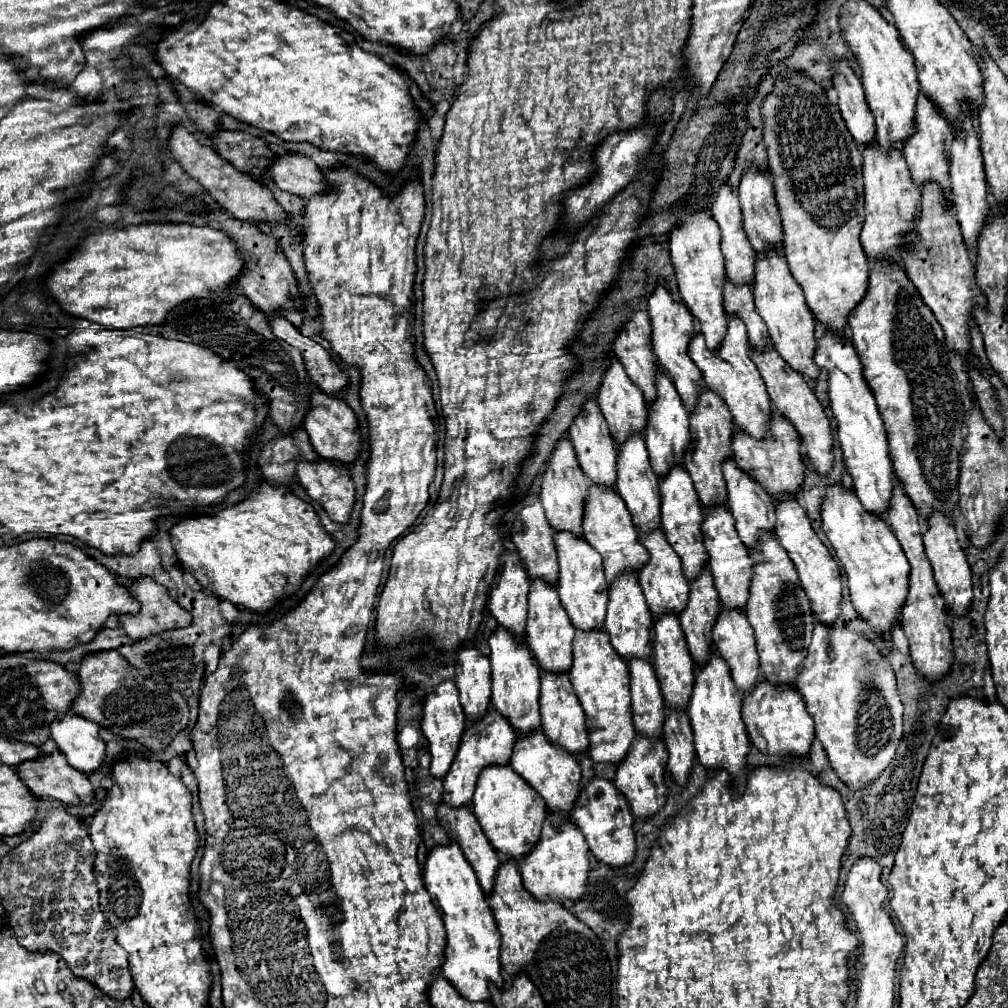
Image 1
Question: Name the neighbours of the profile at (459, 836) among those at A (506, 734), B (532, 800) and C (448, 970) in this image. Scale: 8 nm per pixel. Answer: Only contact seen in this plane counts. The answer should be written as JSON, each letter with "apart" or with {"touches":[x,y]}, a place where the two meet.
{"A":{"touches":[455,806]},"B":{"touches":[484,833]},"C":{"touches":[470,865]}}

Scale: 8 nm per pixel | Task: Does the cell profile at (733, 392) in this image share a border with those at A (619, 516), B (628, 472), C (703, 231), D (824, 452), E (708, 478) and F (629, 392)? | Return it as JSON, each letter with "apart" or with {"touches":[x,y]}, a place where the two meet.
{"A":"apart","B":"apart","C":{"touches":[722,341]},"D":{"touches":[763,380]},"E":{"touches":[725,405]},"F":"apart"}

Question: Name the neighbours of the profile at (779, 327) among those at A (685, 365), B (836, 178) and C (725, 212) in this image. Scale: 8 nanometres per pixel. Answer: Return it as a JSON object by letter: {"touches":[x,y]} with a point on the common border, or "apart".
{"A":"apart","B":{"touches":[800,286]},"C":{"touches":[754,270]}}

